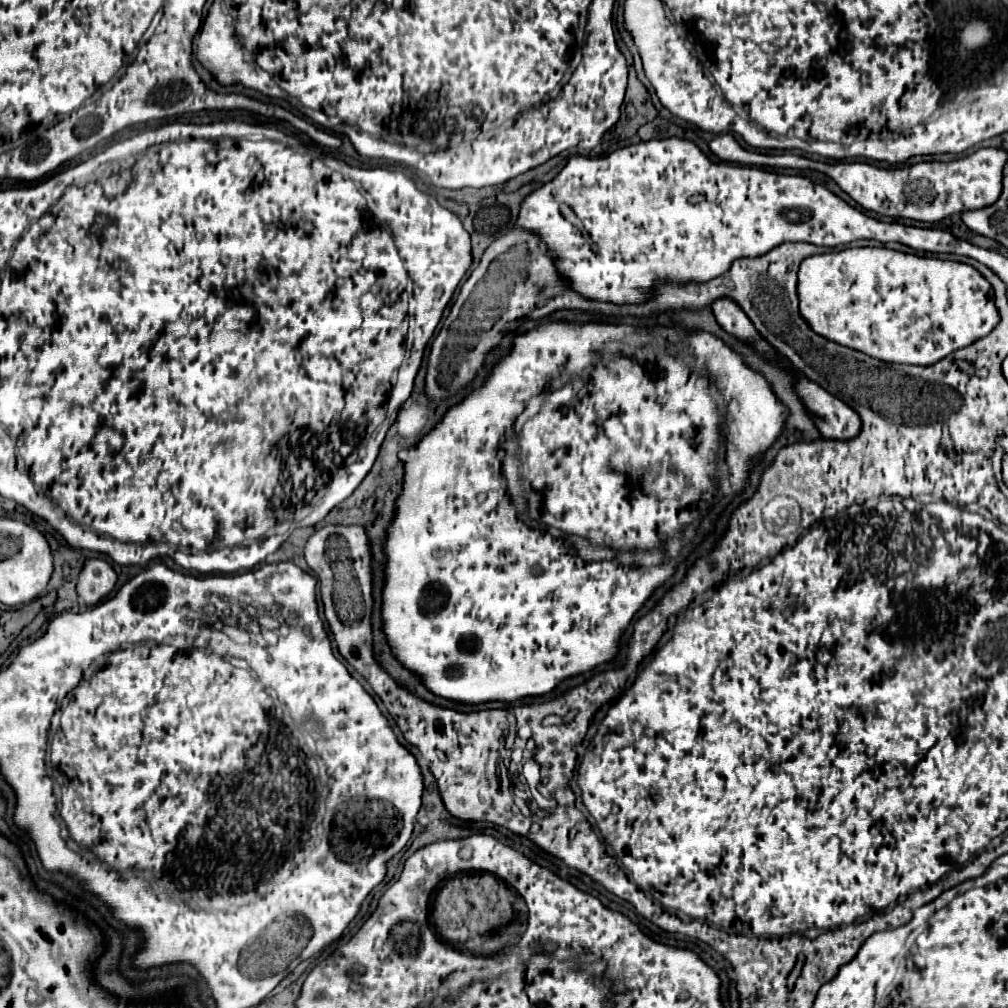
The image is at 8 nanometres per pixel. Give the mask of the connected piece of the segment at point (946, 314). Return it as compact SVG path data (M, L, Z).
M886 247L844 249L802 261L798 271L798 297L802 317L826 339L854 347L874 359L908 365L934 365L956 349L988 335L1000 321L992 285L970 265L918 257Z

